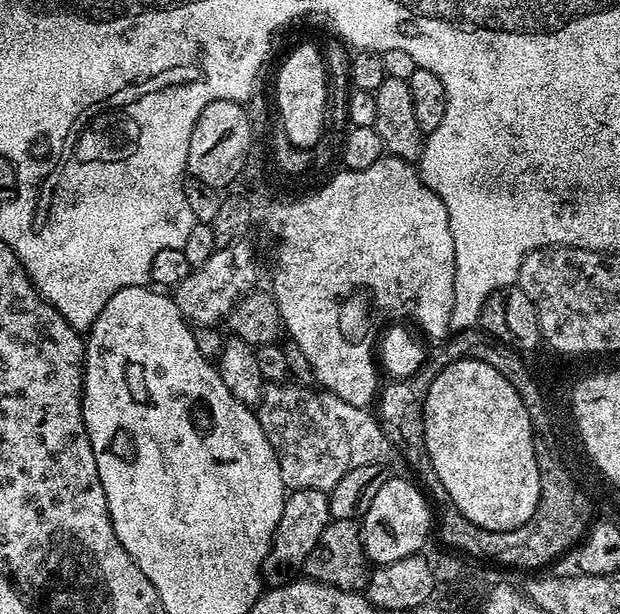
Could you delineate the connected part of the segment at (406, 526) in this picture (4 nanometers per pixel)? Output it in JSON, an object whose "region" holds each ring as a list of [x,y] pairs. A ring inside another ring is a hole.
{"region":[[[400,476],[394,477],[393,480],[385,479],[372,493],[372,499],[363,509],[360,537],[364,540],[364,553],[373,565],[398,562],[398,558],[417,555],[423,549],[420,547],[428,540],[428,527],[431,524],[433,527],[434,524],[430,500],[415,483],[413,484]]]}

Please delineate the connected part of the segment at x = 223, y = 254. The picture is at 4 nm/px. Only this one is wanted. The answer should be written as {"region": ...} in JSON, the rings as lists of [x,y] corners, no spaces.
{"region":[[[243,238],[225,248],[217,248],[210,254],[210,258],[206,258],[206,262],[202,262],[202,266],[193,268],[192,273],[174,289],[178,310],[189,324],[216,326],[227,321],[229,314],[236,309],[237,302],[257,287],[260,264],[256,261],[256,252],[248,240],[250,239]]]}

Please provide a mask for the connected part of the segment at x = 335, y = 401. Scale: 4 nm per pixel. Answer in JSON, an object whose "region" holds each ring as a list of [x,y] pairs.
{"region":[[[295,382],[265,383],[264,398],[255,405],[254,411],[256,421],[262,426],[262,434],[266,434],[278,458],[278,470],[282,474],[285,489],[309,488],[329,493],[334,486],[338,486],[344,475],[350,474],[350,470],[377,463],[386,449],[386,437],[379,419],[373,413],[371,416],[368,408],[350,406],[342,402],[342,398],[312,390]]]}

